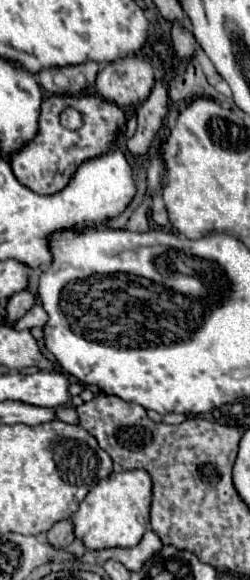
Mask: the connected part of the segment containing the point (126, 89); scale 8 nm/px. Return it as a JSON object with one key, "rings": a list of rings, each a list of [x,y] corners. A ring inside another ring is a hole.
{"rings":[[[125,56],[99,70],[97,92],[117,106],[137,106],[147,100],[153,82],[153,66],[143,56]]]}

